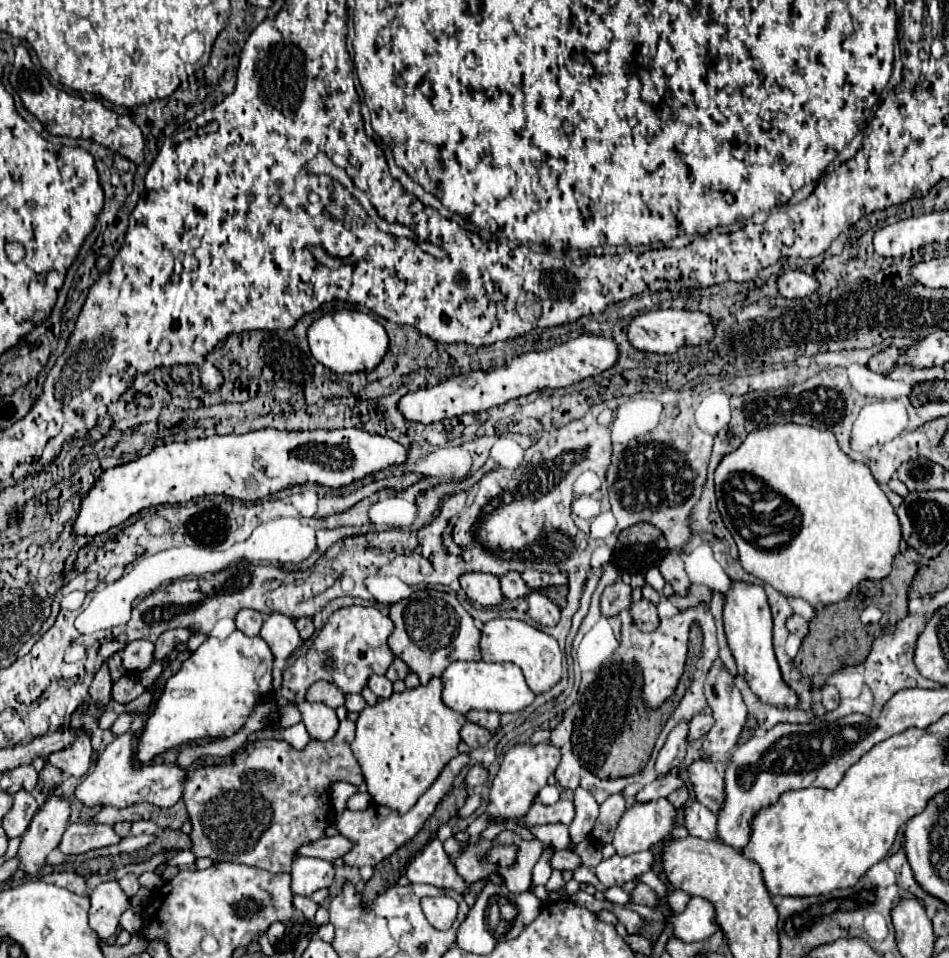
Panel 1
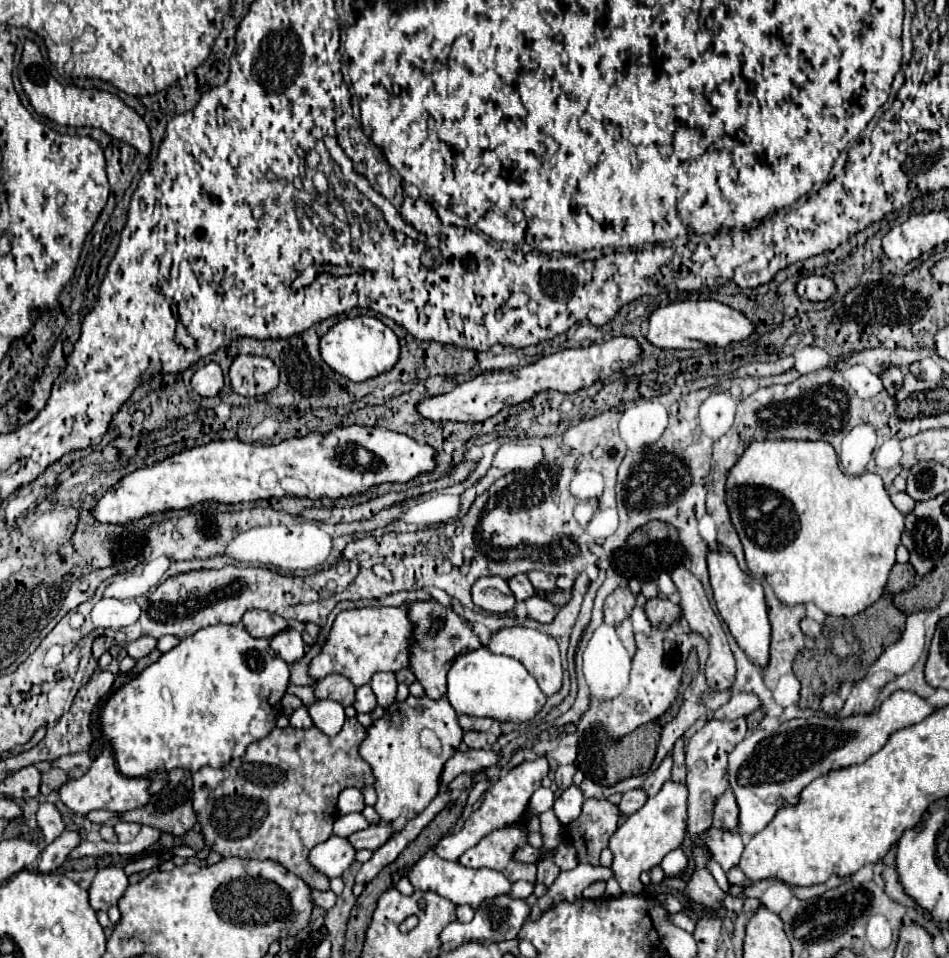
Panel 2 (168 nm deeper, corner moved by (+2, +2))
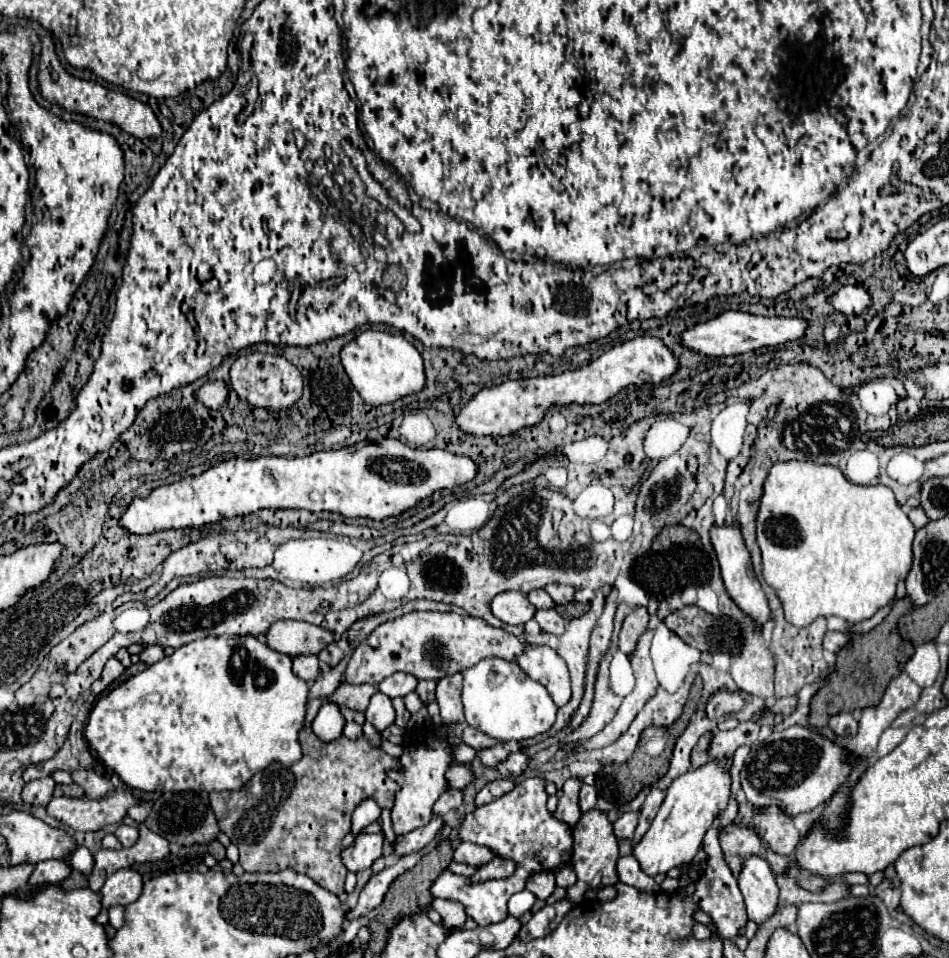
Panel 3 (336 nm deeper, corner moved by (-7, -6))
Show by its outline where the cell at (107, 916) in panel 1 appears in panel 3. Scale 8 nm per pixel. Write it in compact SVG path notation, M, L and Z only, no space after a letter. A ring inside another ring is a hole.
M132 868L116 870L112 876L106 878L102 886L102 906L110 908L114 904L126 906L136 902L142 892L142 876Z

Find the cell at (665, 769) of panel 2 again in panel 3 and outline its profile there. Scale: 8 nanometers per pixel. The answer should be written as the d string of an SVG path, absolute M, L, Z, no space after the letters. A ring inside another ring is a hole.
M652 786L652 792L648 794L648 798L646 798L646 802L644 802L642 810L640 810L638 826L636 826L636 832L634 832L634 838L632 838L632 846L634 846L634 844L638 844L638 842L640 842L640 838L648 832L648 828L650 828L650 824L652 824L652 820L654 820L656 812L658 812L658 808L660 808L660 804L662 804L662 800L664 800L664 792L662 792L660 788Z

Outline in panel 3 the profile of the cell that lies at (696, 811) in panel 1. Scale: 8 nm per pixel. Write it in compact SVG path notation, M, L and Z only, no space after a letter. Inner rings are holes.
M758 856L746 858L738 876L738 886L746 900L748 920L758 926L764 924L764 920L768 920L768 916L778 908L778 888L770 866Z

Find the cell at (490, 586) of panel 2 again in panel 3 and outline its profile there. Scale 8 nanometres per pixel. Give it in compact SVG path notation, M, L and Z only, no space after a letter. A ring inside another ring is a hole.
M502 592L492 600L492 614L504 624L526 624L534 618L536 608L520 592Z

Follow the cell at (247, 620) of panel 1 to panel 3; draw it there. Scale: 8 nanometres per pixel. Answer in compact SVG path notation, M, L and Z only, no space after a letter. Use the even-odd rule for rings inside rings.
M278 620L270 626L268 646L290 658L300 654L318 654L324 646L336 642L330 630L300 622L300 620Z

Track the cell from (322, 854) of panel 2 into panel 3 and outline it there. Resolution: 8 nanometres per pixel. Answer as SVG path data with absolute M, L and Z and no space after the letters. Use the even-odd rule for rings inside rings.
M360 834L354 844L346 850L342 850L342 860L344 866L352 872L360 872L364 868L370 868L376 858L382 856L382 844L384 844L384 834Z

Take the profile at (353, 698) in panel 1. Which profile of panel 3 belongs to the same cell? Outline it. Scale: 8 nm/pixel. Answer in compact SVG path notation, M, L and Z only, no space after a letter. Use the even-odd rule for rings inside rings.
M376 692L372 698L370 698L370 704L366 708L366 720L378 730L386 730L388 726L394 724L396 720L396 712L394 712L394 706L392 706L392 700L388 696L384 696L382 692Z

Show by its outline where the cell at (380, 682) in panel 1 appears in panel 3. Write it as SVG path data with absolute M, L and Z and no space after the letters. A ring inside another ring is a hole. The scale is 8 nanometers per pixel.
M394 672L392 676L384 678L380 684L378 684L378 690L390 698L396 698L396 696L406 696L410 692L416 690L416 676L412 674L406 674L406 672Z

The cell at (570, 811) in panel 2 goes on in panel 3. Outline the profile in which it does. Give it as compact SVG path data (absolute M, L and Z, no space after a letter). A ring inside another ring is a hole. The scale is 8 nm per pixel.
M582 784L582 790L580 790L580 810L582 812L588 812L596 806L596 798L598 798L598 792L594 786L588 786L588 784Z

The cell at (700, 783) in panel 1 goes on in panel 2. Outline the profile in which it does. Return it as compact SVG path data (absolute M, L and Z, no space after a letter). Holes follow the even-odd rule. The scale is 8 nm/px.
M727 788L727 792L723 792L723 796L719 796L719 800L715 802L713 808L713 826L721 828L721 830L735 830L737 828L737 802L735 796L731 792L731 788Z

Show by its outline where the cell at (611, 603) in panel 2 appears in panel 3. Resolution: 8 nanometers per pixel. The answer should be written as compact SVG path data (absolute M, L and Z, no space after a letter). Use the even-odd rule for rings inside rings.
M636 608L634 612L630 612L624 620L622 632L620 632L620 650L630 656L636 648L636 642L640 640L640 636L646 632L648 628L648 610L646 608Z

